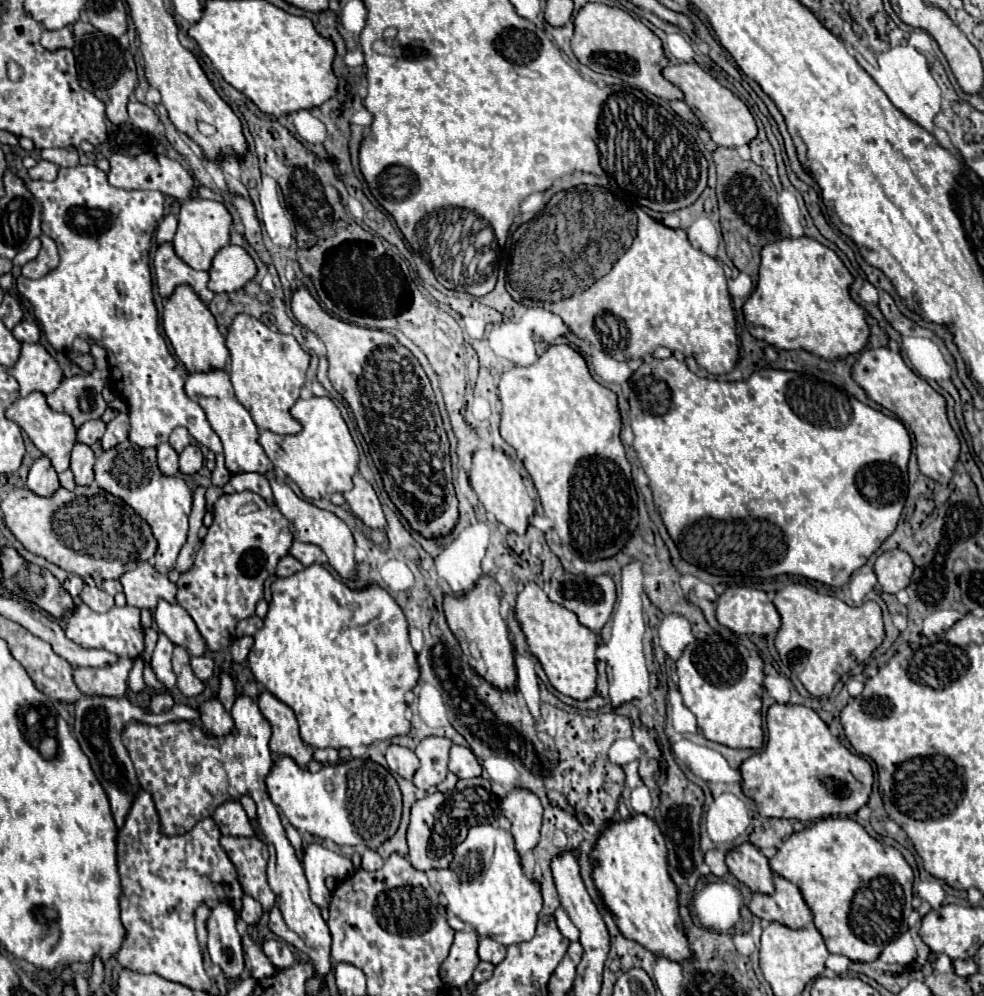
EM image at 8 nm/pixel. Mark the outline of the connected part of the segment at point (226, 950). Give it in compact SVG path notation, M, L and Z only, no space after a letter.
M216 904L206 922L208 952L214 964L220 964L228 978L240 978L244 972L244 954L236 930L236 910L230 904Z

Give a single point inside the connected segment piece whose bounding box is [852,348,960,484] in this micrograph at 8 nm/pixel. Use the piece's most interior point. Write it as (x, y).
(883, 374)

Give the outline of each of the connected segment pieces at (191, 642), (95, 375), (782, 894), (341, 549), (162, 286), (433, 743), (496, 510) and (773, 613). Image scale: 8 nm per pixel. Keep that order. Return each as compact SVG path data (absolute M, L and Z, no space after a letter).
M166 600L158 602L154 610L154 620L158 630L166 634L174 644L184 646L192 656L204 656L204 640L200 640L200 632L196 632L196 624L180 604L168 604Z
M102 370L64 378L62 384L46 396L48 406L52 410L70 414L76 428L80 428L86 420L100 418L104 414L106 402L102 398L102 388L108 378L108 372Z
M774 876L774 886L776 886L776 892L772 896L768 896L768 894L754 894L752 896L752 902L748 906L750 912L764 922L778 922L778 924L784 924L792 930L802 930L802 928L810 926L812 924L812 910L804 902L798 886L780 878L780 876Z
M270 476L270 486L272 486L272 492L274 492L276 506L290 520L294 540L298 540L298 542L310 542L310 544L320 546L324 550L324 554L328 556L330 566L342 578L354 578L354 574L356 574L356 560L354 560L354 538L352 538L350 528L336 514L332 514L328 510L320 510L314 504L298 498L288 484L276 482L276 478L272 478L272 476Z
M172 242L158 246L154 256L154 270L158 290L164 298L168 298L178 284L190 284L206 304L214 298L214 292L208 288L208 272L198 272L184 264L184 260L176 256Z
M428 736L416 746L416 756L420 758L420 768L414 774L414 786L428 790L440 784L448 774L448 752L452 740L444 736Z
M492 448L478 450L474 454L474 458L472 458L470 482L472 482L472 488L474 488L476 496L478 496L478 500L482 502L482 506L486 508L486 512L490 516L494 516L500 524L504 524L506 528L514 530L516 534L520 534L520 536L526 534L526 528L530 524L528 520L534 514L534 500L526 492L522 476L512 466L512 462L508 460L506 454L496 452Z
M746 586L729 587L716 600L716 618L736 634L776 634L780 614L766 592Z

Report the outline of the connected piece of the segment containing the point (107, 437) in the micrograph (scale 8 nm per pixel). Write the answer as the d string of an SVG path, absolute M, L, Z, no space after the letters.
M120 412L112 422L108 422L106 426L106 434L102 436L102 448L110 450L114 446L118 446L120 442L128 440L128 428L130 428L130 420L126 412Z

